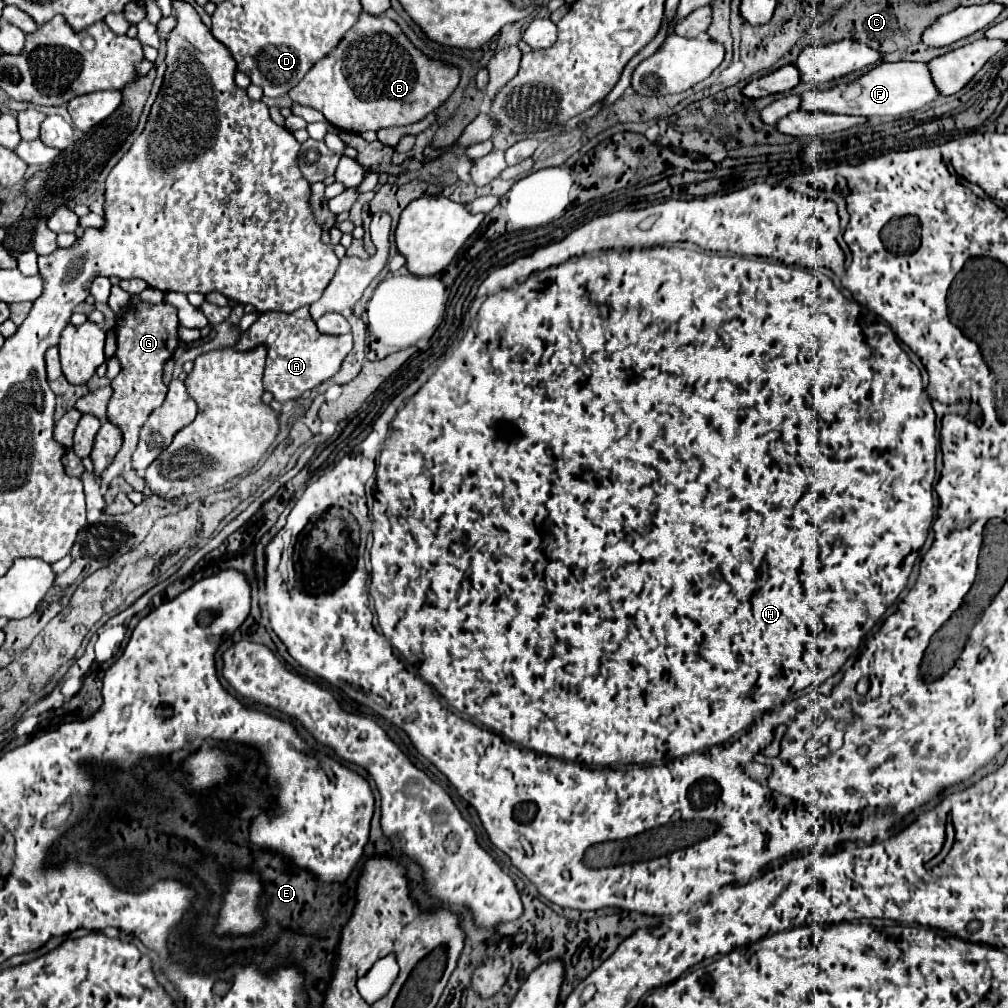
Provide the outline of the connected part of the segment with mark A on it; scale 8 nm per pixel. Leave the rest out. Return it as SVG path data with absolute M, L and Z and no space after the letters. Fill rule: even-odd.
M303 306L291 314L285 312L265 312L259 316L249 330L243 332L241 340L235 344L237 350L249 350L259 344L267 346L267 364L263 374L263 386L273 392L275 400L287 402L299 398L303 392L329 380L353 348L351 334L329 336L317 330L315 320L309 314L309 306Z

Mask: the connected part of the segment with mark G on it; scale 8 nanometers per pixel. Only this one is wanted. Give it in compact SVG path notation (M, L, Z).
M133 296L131 300L131 308L117 318L117 358L121 362L121 372L117 378L111 380L113 386L113 396L107 408L107 418L121 426L123 430L123 446L117 452L115 460L103 470L101 474L101 486L109 488L111 480L121 476L123 470L127 468L127 464L131 462L131 456L137 448L139 442L139 432L143 428L143 424L147 422L149 414L161 406L165 394L167 394L167 386L163 384L163 364L165 360L169 360L177 348L177 310L167 304L145 304L139 300L139 296Z

